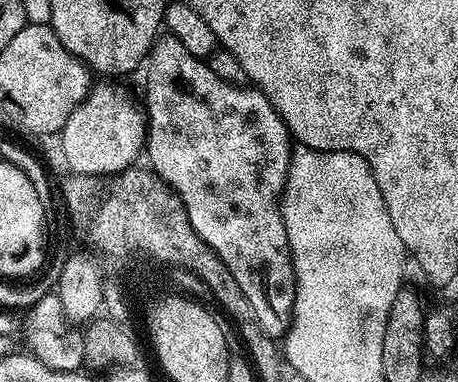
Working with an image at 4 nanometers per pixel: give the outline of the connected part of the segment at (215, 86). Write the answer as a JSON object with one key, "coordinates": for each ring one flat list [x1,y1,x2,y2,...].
{"coordinates":[[163,35,156,40,147,55,146,69,147,105,145,104,145,120,147,122,147,143,145,157,151,160,149,162,151,172,179,197,187,212,193,231,218,255,221,263,225,263,229,275,233,275,233,279,237,279,237,287,241,287,249,307,253,307,253,315,257,315,265,335,276,339,282,338,291,326,291,316,295,306,295,268,291,262,291,248,289,247,289,239,285,235,285,223,281,208,283,189,287,185,287,168,291,162,293,148,293,141,288,134,287,125,279,118,273,103,269,103,269,99,262,91,254,87,240,87,238,84,222,81,210,70,206,60,189,55,189,51,185,51,185,47,181,47,181,43,173,36]]}

